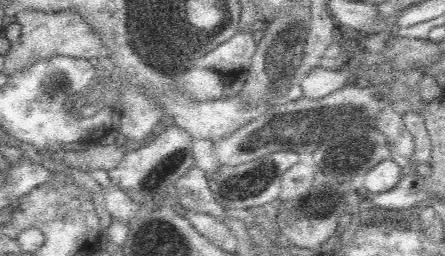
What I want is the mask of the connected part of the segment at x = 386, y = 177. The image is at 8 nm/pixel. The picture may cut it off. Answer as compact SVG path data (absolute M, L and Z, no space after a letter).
M382 160L374 168L368 170L368 174L362 178L362 188L368 196L378 196L388 190L392 190L404 176L404 170L394 160Z

